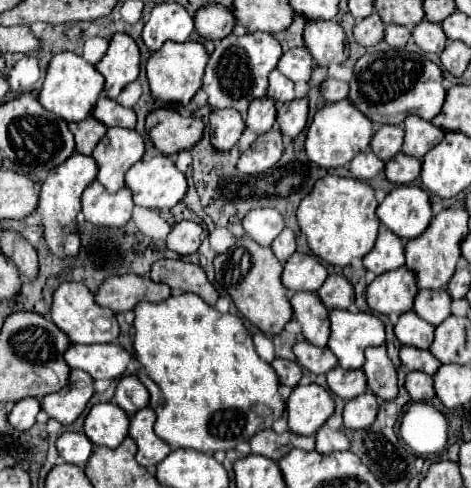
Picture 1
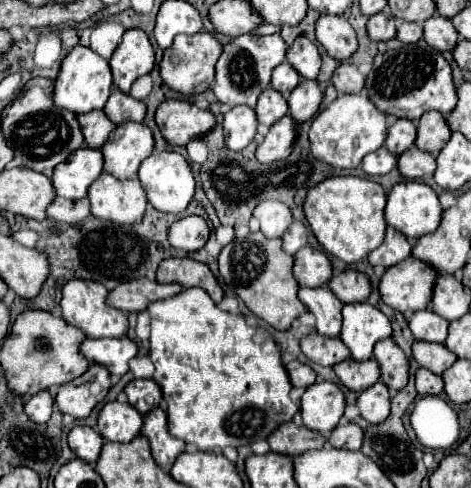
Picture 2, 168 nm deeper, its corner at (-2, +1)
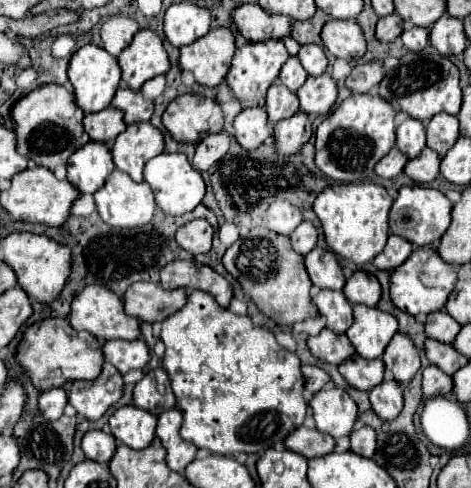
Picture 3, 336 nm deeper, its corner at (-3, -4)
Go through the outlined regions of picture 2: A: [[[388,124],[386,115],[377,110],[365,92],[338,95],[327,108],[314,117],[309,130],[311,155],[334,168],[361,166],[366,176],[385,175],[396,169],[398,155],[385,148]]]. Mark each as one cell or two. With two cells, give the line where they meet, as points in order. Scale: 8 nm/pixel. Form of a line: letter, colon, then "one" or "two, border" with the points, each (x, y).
A: two, border (383, 145), (367, 153), (362, 158), (360, 165)

